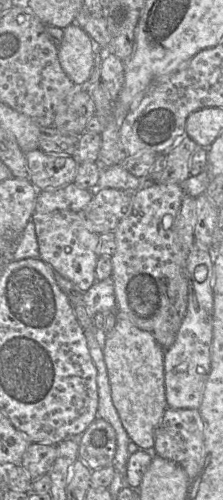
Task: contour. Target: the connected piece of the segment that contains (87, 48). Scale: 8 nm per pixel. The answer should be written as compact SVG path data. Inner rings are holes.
M76 22L63 30L58 59L70 80L81 87L88 81L94 65L92 39Z

